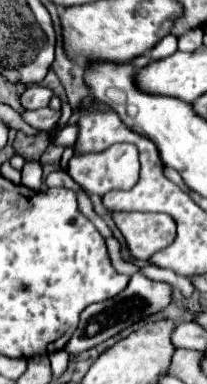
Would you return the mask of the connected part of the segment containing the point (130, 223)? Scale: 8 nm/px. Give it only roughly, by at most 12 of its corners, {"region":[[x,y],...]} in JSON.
{"region":[[110,211],[136,259],[174,241],[166,213]]}

